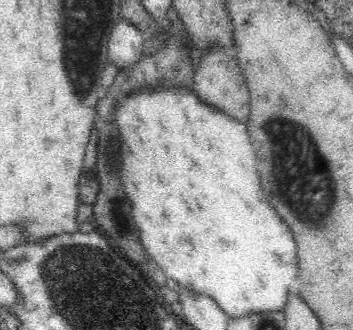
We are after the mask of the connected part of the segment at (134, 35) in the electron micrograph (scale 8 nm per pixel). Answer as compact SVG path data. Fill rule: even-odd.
M119 19L110 34L108 44L108 60L121 69L130 67L142 53L142 45L146 36L137 26Z

